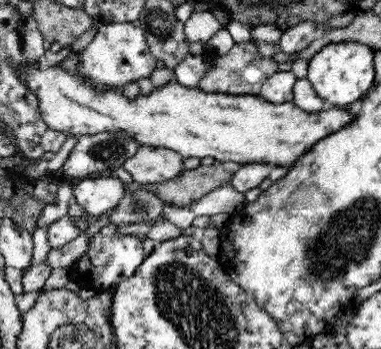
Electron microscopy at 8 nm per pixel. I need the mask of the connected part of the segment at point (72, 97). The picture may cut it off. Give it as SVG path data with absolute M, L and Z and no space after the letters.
M39 62L22 64L20 73L22 73L20 79L38 97L42 119L52 131L76 138L80 135L96 135L102 132L121 132L134 138L141 146L168 148L180 154L183 159L210 157L229 165L266 164L273 167L286 167L289 170L296 164L296 160L312 149L312 146L330 134L343 130L346 125L355 122L356 119L356 115L346 108L333 106L329 110L308 113L293 102L272 104L261 95L208 93L198 87L182 86L176 80L160 88L154 88L147 95L139 94L135 99L128 99L122 95L123 88L97 90L78 76L76 71L65 71L59 64L50 66L48 69L40 67Z

